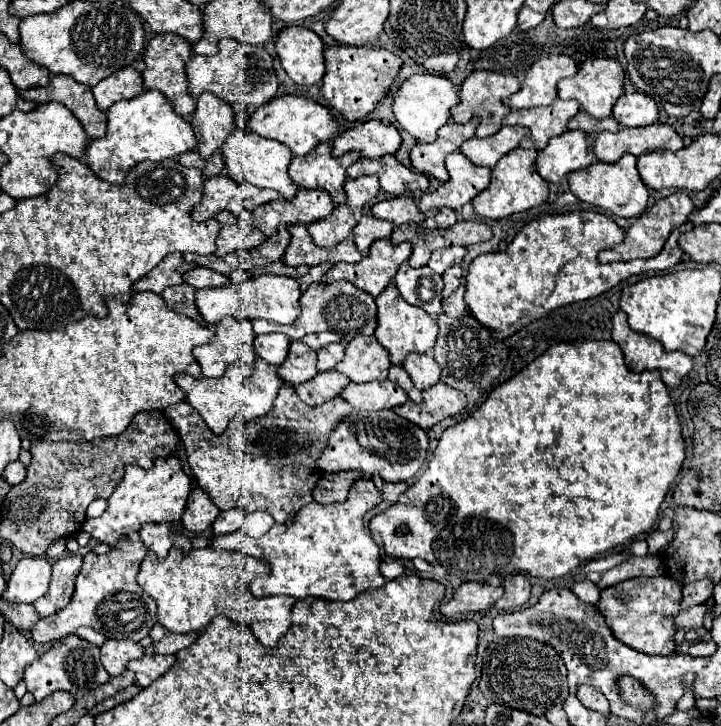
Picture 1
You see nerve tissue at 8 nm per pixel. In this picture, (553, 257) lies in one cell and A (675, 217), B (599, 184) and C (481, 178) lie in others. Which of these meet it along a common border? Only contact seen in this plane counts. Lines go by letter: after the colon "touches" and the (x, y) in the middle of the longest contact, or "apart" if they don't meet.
A: touches (622, 261)
B: touches (605, 212)
C: apart

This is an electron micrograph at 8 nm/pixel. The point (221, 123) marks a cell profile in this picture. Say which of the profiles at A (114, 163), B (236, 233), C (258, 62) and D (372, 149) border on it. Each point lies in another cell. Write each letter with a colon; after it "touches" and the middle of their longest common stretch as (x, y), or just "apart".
A: touches (194, 133)
B: apart
C: touches (216, 97)
D: apart

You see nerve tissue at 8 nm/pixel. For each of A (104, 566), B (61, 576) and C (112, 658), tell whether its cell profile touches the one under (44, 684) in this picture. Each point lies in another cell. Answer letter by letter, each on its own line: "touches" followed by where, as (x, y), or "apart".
A: touches (64, 636)
B: apart
C: touches (102, 663)

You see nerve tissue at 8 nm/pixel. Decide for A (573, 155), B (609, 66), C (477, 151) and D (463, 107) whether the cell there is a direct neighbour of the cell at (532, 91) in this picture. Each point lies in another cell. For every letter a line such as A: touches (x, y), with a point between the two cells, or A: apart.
A: apart
B: touches (564, 78)
C: apart
D: touches (510, 95)

